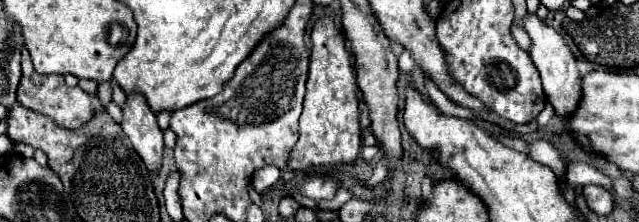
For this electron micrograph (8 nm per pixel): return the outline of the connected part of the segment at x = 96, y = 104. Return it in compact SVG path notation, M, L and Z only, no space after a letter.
M26 48L22 50L22 80L20 80L20 86L18 86L18 102L24 108L30 108L34 112L40 112L40 114L48 116L50 120L54 120L62 128L80 128L88 120L92 120L92 116L96 112L104 110L102 102L96 94L88 94L80 86L76 86L76 88L66 86L62 76L38 74L32 66L32 60L30 60L30 54L28 54Z

